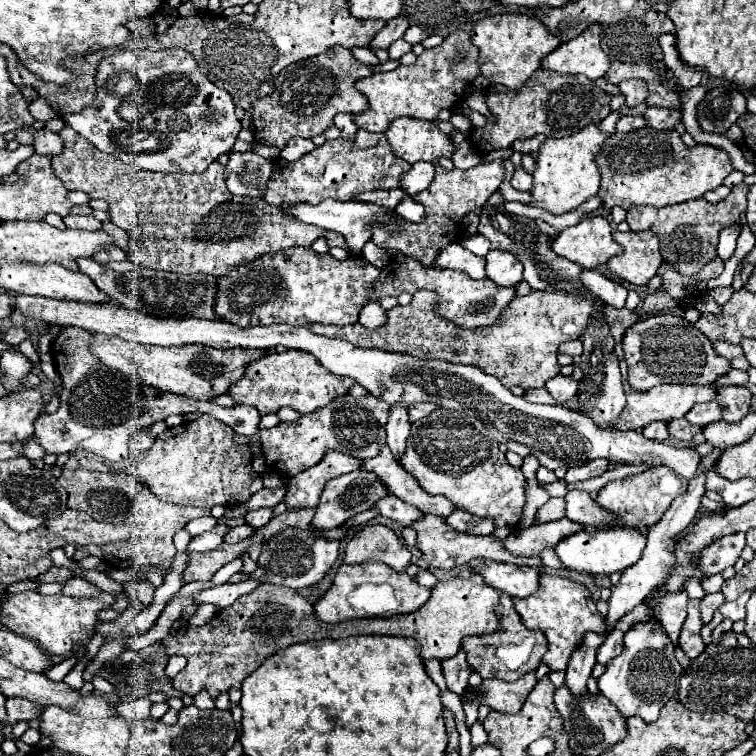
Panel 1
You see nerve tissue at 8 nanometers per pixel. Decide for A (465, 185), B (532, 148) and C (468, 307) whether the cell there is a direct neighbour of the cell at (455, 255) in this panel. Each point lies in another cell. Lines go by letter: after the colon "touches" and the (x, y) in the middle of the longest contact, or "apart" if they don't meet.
A: touches (441, 249)
B: apart
C: touches (459, 271)

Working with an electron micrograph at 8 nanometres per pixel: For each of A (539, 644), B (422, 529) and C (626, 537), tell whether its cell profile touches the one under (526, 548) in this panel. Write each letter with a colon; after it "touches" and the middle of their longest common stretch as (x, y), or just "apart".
A: apart
B: touches (517, 555)
C: touches (565, 536)

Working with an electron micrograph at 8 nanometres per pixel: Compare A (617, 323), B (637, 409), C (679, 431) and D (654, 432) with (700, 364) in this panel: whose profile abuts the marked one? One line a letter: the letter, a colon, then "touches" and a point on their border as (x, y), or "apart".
A: touches (627, 328)
B: touches (673, 383)
C: apart
D: apart

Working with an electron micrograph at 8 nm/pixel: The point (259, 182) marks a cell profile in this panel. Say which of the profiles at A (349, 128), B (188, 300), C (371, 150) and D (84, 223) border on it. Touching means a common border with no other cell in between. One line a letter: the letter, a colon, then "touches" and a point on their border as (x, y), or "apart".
A: apart
B: apart
C: touches (268, 179)
D: apart

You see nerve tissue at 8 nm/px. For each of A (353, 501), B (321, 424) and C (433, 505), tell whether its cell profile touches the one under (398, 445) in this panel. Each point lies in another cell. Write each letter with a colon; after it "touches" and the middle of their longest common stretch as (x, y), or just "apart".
A: apart
B: touches (385, 426)
C: touches (392, 452)

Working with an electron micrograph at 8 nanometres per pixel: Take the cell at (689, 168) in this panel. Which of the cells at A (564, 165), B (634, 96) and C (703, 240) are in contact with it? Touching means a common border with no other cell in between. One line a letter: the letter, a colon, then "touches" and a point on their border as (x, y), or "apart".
A: touches (597, 166)
B: apart
C: touches (665, 205)

